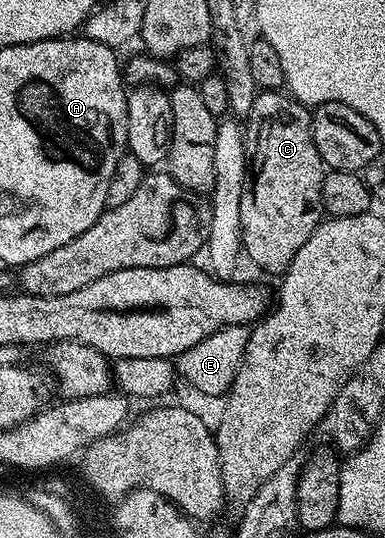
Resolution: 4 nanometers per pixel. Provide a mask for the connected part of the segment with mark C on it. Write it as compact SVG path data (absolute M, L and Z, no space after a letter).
M259 91L255 94L255 102L253 107L245 115L245 133L249 141L249 173L246 189L241 195L241 235L242 252L256 265L259 269L264 269L267 273L276 273L282 275L286 273L289 263L293 259L293 255L297 255L297 251L301 251L301 246L305 244L305 239L309 239L309 235L313 235L315 228L319 226L320 221L324 220L325 210L323 207L323 179L325 176L325 166L321 155L317 151L317 147L313 143L313 135L311 134L311 114L312 110L304 105L302 101L295 100L294 97L283 91Z

